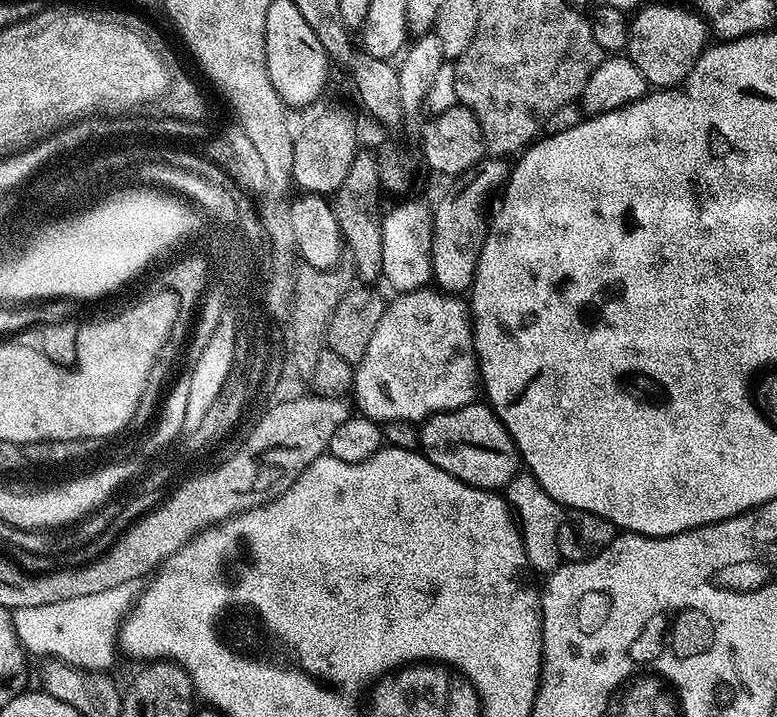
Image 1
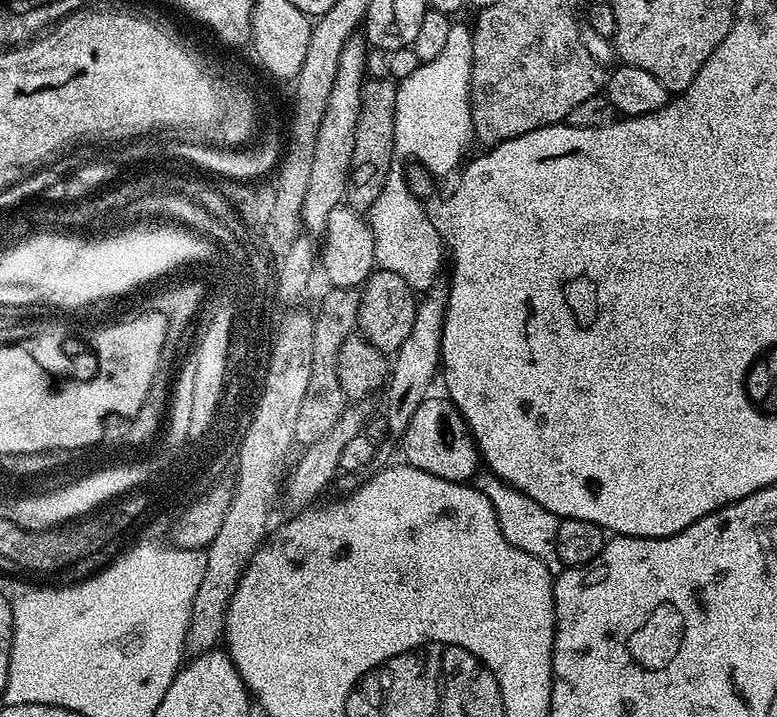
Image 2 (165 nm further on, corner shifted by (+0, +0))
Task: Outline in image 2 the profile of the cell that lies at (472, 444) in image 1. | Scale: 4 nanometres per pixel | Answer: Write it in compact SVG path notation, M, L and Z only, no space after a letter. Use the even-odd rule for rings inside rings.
M429 398L414 410L414 418L410 418L410 426L404 432L402 456L418 470L426 470L426 474L452 480L455 484L471 481L477 475L476 467L482 464L480 450L472 439L464 415L447 398Z

